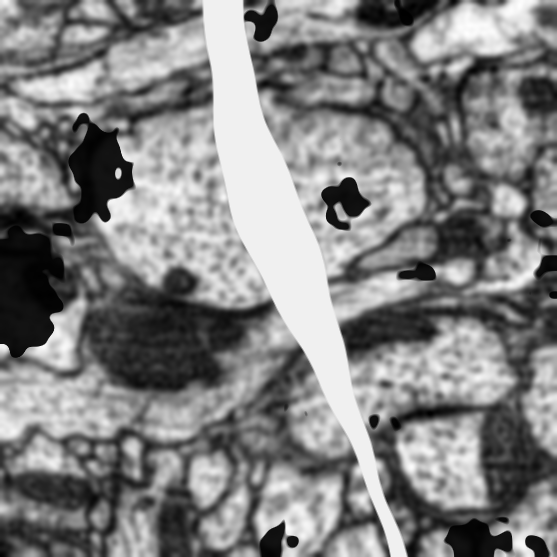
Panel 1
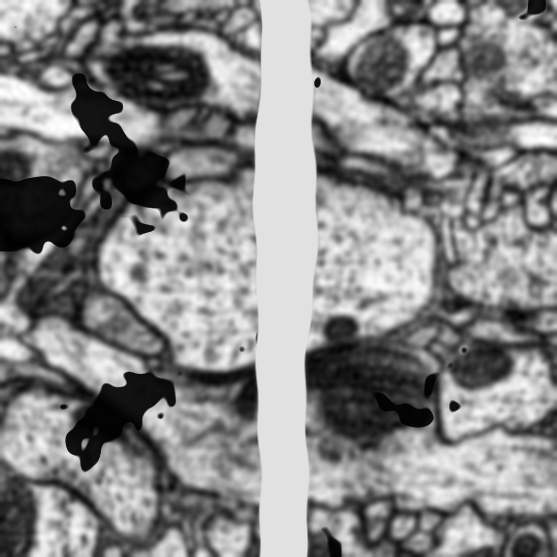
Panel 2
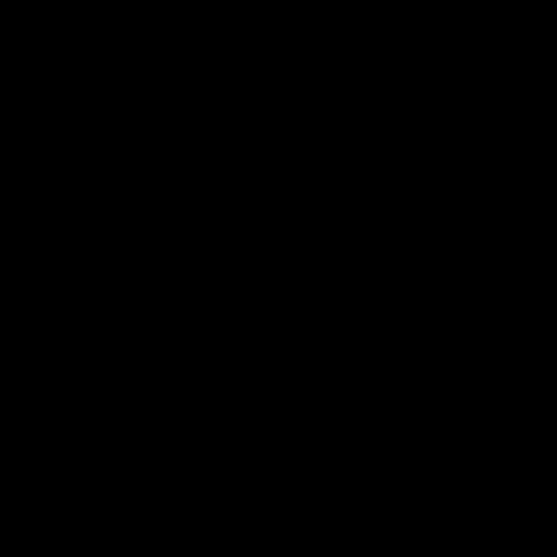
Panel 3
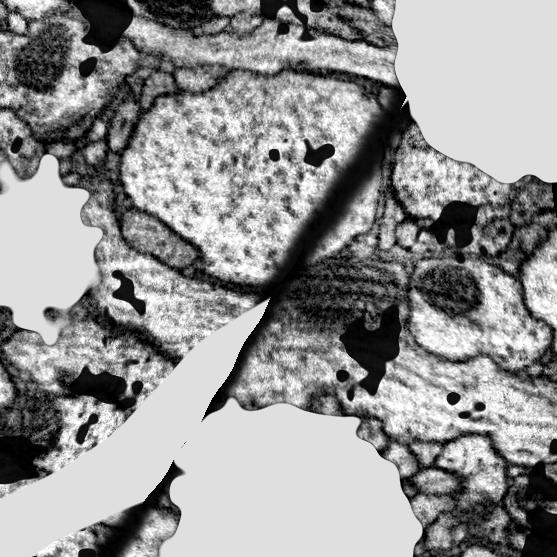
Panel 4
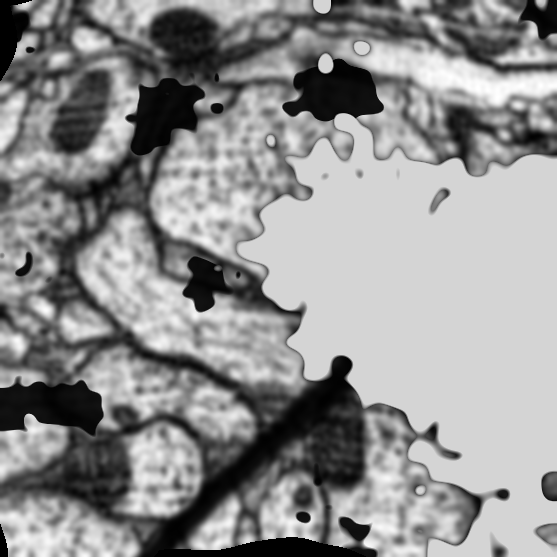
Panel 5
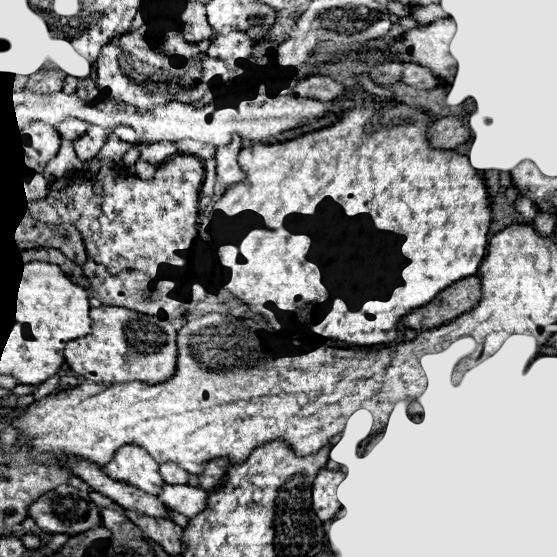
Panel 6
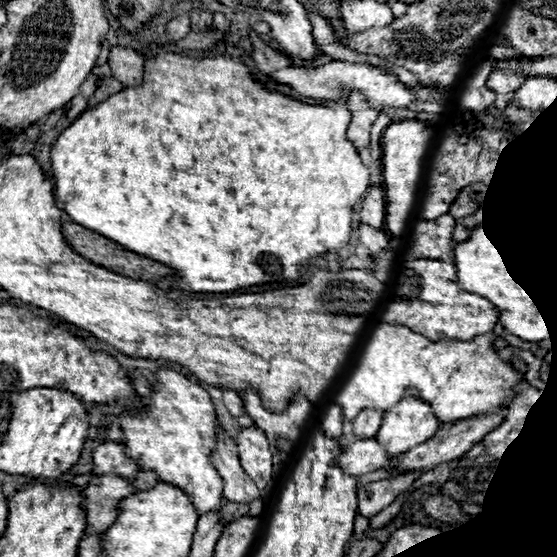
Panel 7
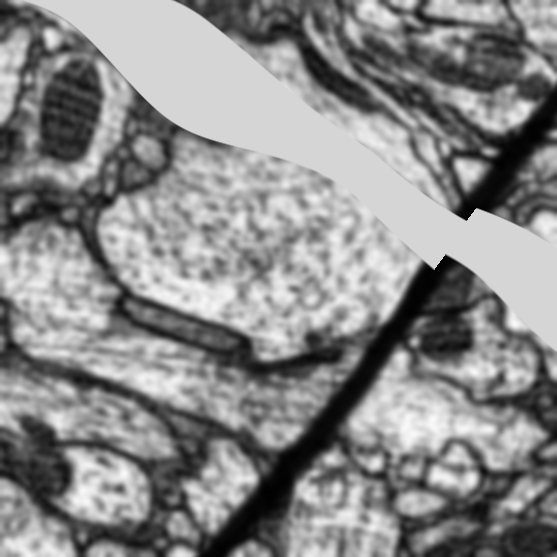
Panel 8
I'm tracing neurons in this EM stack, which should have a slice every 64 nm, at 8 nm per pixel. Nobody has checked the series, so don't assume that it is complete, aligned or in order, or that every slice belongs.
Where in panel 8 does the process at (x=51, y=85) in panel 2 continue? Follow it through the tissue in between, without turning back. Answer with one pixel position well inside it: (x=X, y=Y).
(x=52, y=39)

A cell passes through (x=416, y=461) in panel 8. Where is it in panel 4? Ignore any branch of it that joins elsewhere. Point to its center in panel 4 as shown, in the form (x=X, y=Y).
(x=424, y=453)

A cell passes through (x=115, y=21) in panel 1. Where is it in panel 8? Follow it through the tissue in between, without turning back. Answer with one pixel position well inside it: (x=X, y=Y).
(x=493, y=14)

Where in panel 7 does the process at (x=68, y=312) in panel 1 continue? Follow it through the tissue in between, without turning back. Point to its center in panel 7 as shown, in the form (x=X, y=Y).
(x=420, y=295)

